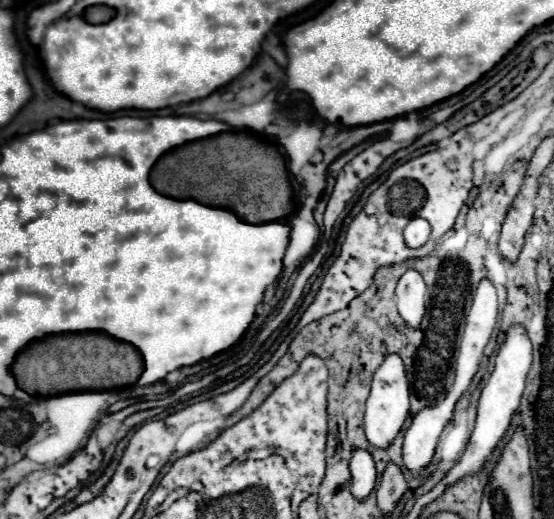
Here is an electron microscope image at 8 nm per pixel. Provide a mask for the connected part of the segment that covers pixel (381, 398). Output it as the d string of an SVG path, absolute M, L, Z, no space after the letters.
M392 353L388 355L382 365L378 367L374 379L372 379L372 389L366 401L366 417L364 417L364 429L366 429L366 437L374 447L388 447L392 443L392 439L398 435L406 415L408 415L408 395L410 395L410 387L408 387L408 377L406 377L406 367L404 361L400 359L400 355Z

